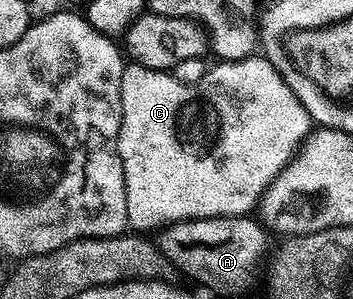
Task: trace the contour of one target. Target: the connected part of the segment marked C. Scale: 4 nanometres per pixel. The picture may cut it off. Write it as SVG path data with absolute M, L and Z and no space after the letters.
M249 57L246 59L233 59L220 61L209 66L202 81L197 83L179 83L167 71L155 71L134 62L129 62L122 73L122 125L118 133L118 153L124 170L126 181L126 213L128 214L128 227L136 233L159 232L170 223L179 223L182 219L213 219L223 215L243 215L257 210L258 204L263 199L266 189L293 156L300 150L304 141L313 130L312 118L306 113L302 101L294 97L290 85L270 65L270 61L263 57Z

